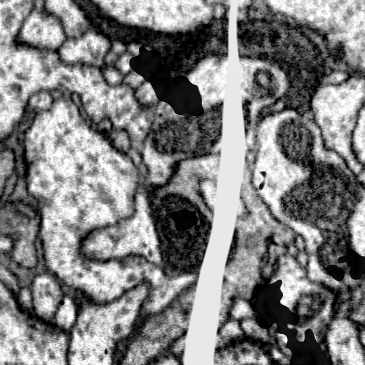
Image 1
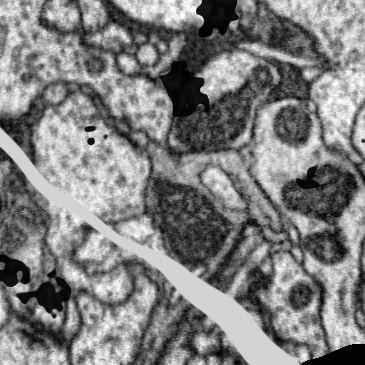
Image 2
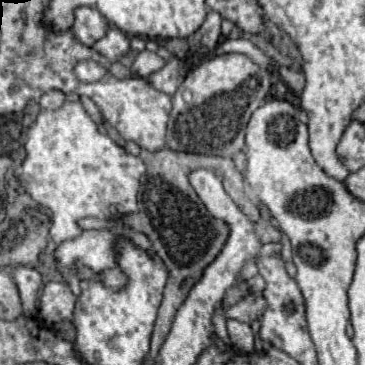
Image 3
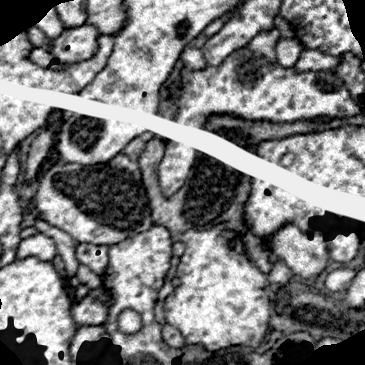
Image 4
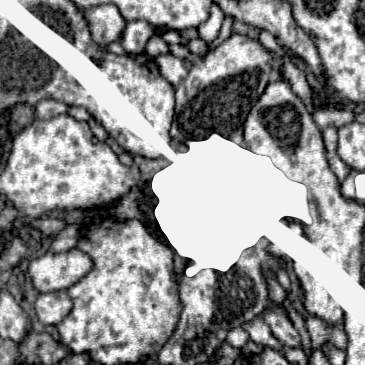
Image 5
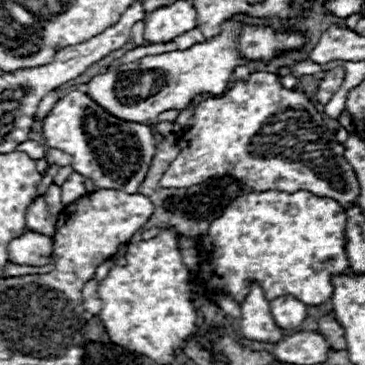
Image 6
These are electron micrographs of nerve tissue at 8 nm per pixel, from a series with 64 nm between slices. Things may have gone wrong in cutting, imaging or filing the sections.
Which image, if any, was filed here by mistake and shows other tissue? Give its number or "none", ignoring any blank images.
none

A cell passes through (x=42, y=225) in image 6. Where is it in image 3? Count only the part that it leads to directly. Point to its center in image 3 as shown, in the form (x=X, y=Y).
(x=116, y=44)

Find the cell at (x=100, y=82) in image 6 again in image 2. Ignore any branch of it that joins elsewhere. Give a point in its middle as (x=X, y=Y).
(x=334, y=222)

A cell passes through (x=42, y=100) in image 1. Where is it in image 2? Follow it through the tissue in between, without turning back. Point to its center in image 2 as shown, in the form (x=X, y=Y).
(x=57, y=92)

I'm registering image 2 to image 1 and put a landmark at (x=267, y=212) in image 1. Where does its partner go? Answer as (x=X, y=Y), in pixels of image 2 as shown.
(x=264, y=203)

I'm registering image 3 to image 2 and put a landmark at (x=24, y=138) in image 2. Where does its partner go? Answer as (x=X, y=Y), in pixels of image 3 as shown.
(x=20, y=143)

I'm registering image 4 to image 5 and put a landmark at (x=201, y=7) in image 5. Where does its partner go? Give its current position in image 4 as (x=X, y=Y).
(x=27, y=266)

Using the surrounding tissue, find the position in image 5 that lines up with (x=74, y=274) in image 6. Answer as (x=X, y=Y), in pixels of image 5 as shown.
(x=76, y=89)

